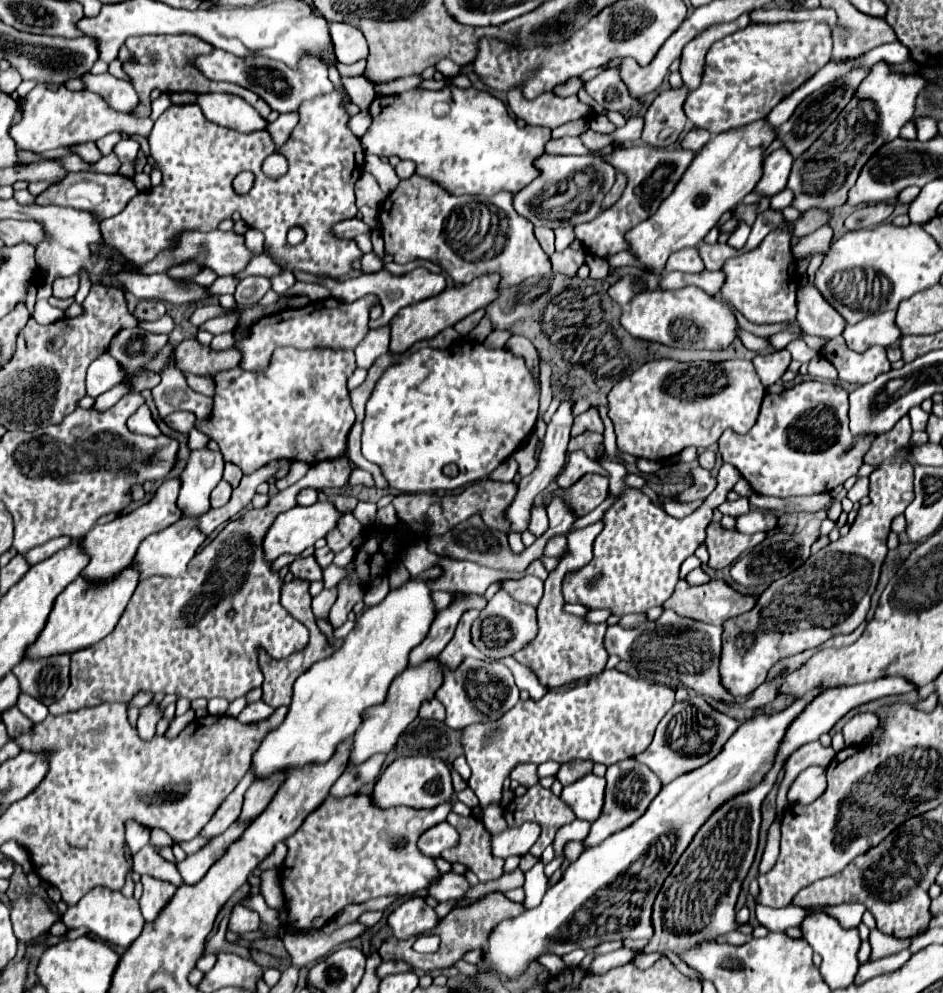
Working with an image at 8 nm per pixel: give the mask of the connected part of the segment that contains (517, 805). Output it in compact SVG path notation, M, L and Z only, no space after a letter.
M540 784L526 790L524 796L518 796L506 806L506 822L508 826L522 826L524 822L540 824L542 832L538 842L532 848L532 854L540 858L542 850L554 842L554 834L560 826L570 824L574 820L572 808L550 790Z

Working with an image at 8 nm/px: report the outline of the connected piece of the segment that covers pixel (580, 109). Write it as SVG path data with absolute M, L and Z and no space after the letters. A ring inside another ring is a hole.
M512 90L508 94L508 108L516 114L516 118L524 120L530 126L546 126L554 130L566 122L578 120L582 116L590 118L592 110L578 100L578 96L558 98L554 92L542 94L536 100L526 100L520 90Z

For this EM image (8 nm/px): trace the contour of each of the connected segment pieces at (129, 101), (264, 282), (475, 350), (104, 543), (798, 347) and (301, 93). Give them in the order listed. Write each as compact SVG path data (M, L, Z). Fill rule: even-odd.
M84 74L82 80L86 82L86 88L90 92L98 92L98 96L102 96L110 108L124 112L124 114L132 114L136 110L136 106L140 104L140 98L134 90L134 86L126 80L118 80L112 74Z
M248 276L248 278L238 282L234 298L236 298L238 306L248 308L248 306L254 306L268 290L270 290L270 280L268 278L264 278L264 276Z
M458 340L446 350L420 348L386 368L376 382L366 402L362 454L382 468L382 474L392 488L404 494L454 490L486 478L528 440L538 420L538 398L536 380L524 358L514 356L506 348L486 348L482 342L472 340ZM448 462L458 466L460 472L456 478L442 474L442 466Z
M168 478L154 492L154 496L152 496L150 502L142 504L140 508L136 508L136 510L132 510L128 514L120 514L118 518L114 518L112 522L108 522L104 526L94 526L86 534L86 540L82 540L82 546L86 548L86 552L90 556L90 562L84 568L82 576L88 578L88 580L108 582L112 576L116 576L120 570L124 570L134 560L138 544L146 536L150 536L150 534L154 534L154 532L158 532L158 530L162 530L162 528L178 522L182 518L182 510L176 504L178 490L180 490L180 478Z
M794 340L794 342L790 342L790 344L786 346L786 350L792 352L792 358L796 358L796 360L800 360L800 362L806 362L806 364L816 356L814 350L808 350L808 346L806 346L804 340Z
M214 48L206 56L196 56L190 64L194 68L198 68L198 72L202 72L208 80L230 82L230 84L238 84L242 88L248 88L248 90L256 92L272 110L276 110L280 114L296 112L298 106L304 100L310 100L314 96L328 94L328 92L334 90L334 84L328 78L326 64L322 64L320 60L310 60L310 56L306 56L306 60L302 60L302 64L298 64L298 68L290 68L290 66L286 66L282 62L268 60L264 56L238 58L234 54L228 54L224 50Z

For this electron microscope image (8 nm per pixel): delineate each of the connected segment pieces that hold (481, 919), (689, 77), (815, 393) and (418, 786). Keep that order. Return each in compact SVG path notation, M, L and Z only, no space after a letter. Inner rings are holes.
M490 894L482 900L478 900L478 904L470 904L470 906L460 906L456 910L452 910L446 918L440 920L440 924L434 928L434 934L440 938L440 948L436 954L414 954L412 950L412 944L414 940L396 940L396 938L388 938L384 944L382 944L382 960L408 960L412 966L424 970L424 972L430 972L430 970L442 970L442 968L450 968L454 966L458 960L462 960L462 956L470 950L476 950L476 948L484 948L486 946L486 940L490 936L490 932L494 930L494 926L498 926L502 920L508 920L508 918L514 918L514 916L520 916L524 912L522 904L516 904L516 902L510 902L506 900L502 894Z
M742 14L738 20L734 22L726 22L726 24L718 24L718 26L710 26L706 32L700 32L694 40L690 40L686 46L684 46L684 52L682 52L682 64L680 64L680 74L682 74L682 80L684 84L690 88L690 90L696 90L700 80L702 80L702 72L704 72L704 58L706 58L706 52L710 50L710 46L716 42L716 40L722 40L724 36L736 32L736 30L742 30L750 24L750 14Z
M802 382L796 384L790 390L784 390L782 394L770 394L762 402L762 410L758 416L758 422L748 430L746 434L734 434L732 430L726 430L718 444L720 444L720 456L724 462L732 464L750 484L750 488L756 494L764 496L810 496L810 494L822 494L830 492L832 488L844 484L850 476L858 474L858 468L862 466L862 456L870 448L874 436L856 438L848 430L848 392L840 388L834 382ZM848 444L854 444L850 452L844 452Z
M400 756L380 776L374 786L374 804L380 808L408 806L408 808L434 808L444 802L452 802L452 780L450 770L442 760L428 756Z

